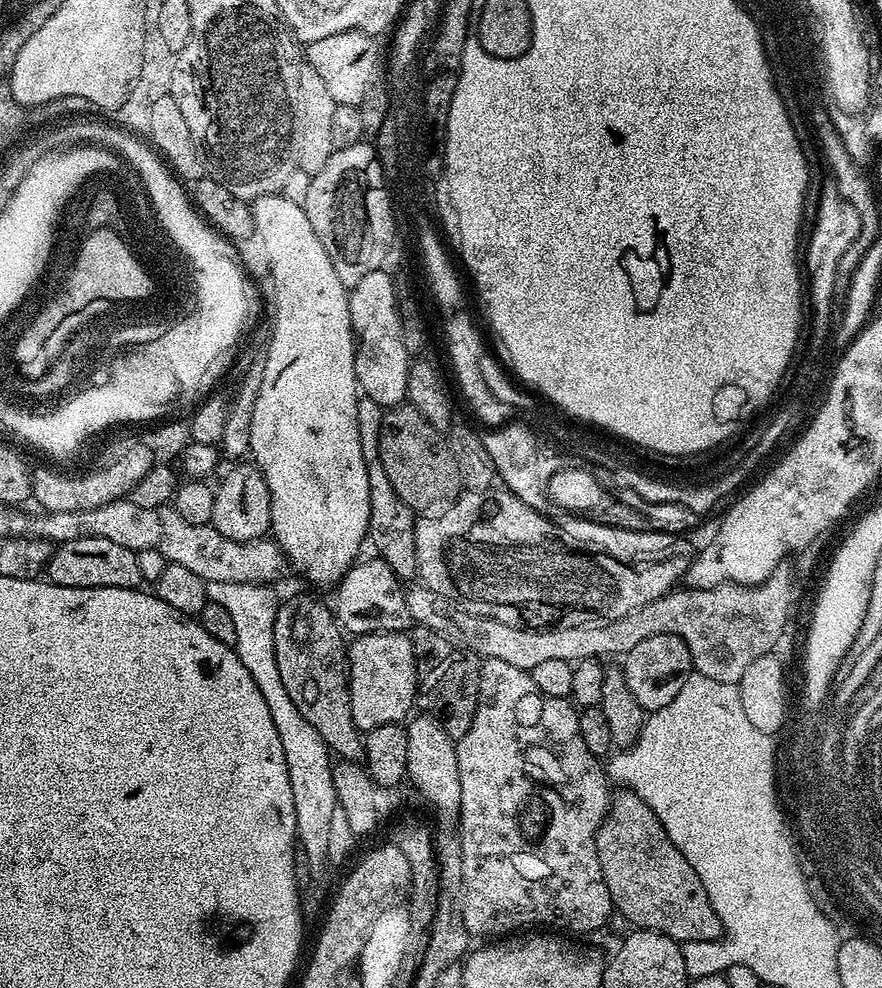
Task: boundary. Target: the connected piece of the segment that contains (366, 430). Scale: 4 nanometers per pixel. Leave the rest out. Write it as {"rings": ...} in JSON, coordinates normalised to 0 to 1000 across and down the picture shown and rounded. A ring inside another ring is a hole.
{"rings":[[[416,403],[409,404],[404,411],[406,419],[406,443],[410,447],[410,464],[415,468],[415,480],[420,492],[420,524],[417,525],[416,546],[426,554],[425,562],[447,577],[454,588],[463,589],[472,578],[472,527],[471,518],[447,500],[447,492],[442,492],[442,484],[438,484],[438,476],[433,472],[431,459],[431,436],[435,426],[437,414]]]}

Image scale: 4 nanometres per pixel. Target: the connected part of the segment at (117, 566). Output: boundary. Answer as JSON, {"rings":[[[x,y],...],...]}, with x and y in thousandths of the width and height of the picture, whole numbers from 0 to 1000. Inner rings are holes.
{"rings":[[[84,545],[67,552],[54,566],[52,583],[60,591],[80,595],[158,596],[163,587],[161,577],[156,577],[154,560],[125,549],[125,545]]]}

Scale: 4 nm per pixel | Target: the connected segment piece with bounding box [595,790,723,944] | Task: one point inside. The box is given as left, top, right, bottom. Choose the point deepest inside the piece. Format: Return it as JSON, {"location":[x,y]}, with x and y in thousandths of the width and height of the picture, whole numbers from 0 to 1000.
{"location":[740,897]}

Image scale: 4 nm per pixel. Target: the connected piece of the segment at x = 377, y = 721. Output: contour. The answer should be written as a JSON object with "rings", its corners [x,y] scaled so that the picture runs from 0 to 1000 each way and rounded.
{"rings":[[[416,640],[413,644],[405,644],[393,653],[395,657],[395,697],[397,698],[397,719],[401,723],[401,735],[408,737],[409,742],[416,742],[426,736],[438,733],[454,733],[457,725],[466,719],[467,713],[474,709],[474,679],[472,680],[472,660],[467,657],[466,643],[456,640]]]}

